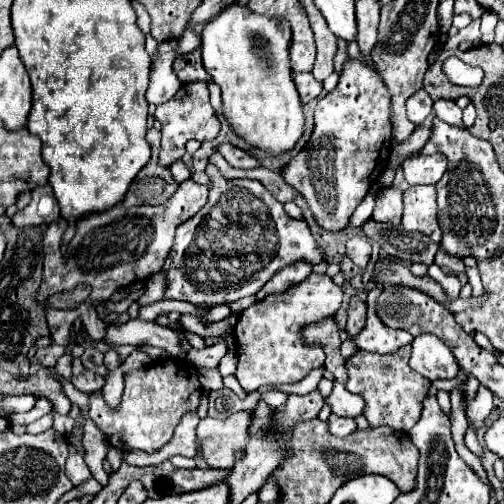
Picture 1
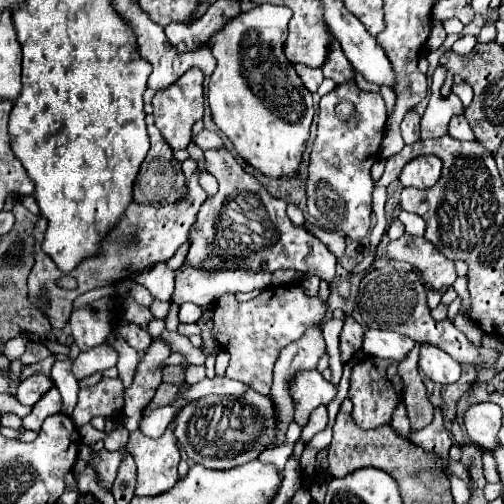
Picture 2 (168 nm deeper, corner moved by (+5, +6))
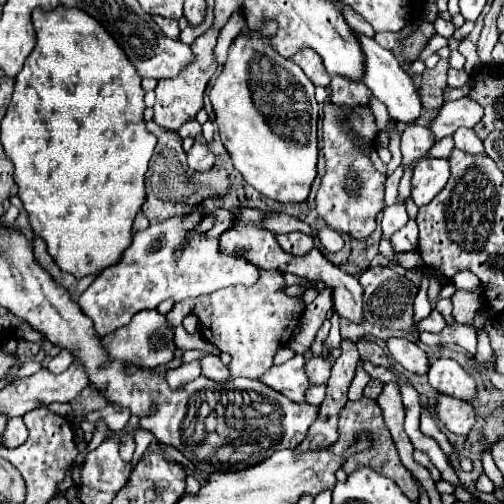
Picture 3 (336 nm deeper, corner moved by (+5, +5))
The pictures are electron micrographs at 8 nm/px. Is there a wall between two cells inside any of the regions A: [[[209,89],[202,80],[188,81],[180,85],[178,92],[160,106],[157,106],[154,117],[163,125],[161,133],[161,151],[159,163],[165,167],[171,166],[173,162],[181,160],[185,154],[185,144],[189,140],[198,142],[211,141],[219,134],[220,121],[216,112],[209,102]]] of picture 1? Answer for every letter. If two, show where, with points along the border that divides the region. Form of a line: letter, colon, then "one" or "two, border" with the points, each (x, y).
A: one

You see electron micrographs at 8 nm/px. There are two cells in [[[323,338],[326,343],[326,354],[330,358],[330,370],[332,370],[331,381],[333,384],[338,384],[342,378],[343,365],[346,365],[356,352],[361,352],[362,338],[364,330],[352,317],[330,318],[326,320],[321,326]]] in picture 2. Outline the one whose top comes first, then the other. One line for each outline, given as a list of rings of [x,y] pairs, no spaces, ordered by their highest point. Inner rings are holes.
[[[332,317],[320,326],[326,343],[326,354],[330,358],[329,368],[332,370],[331,381],[333,384],[338,384],[342,378],[343,364],[340,357],[339,336],[344,325],[344,320],[345,317]]]
[[[345,317],[339,336],[339,349],[342,364],[346,365],[356,352],[361,352],[364,330],[352,317]]]

